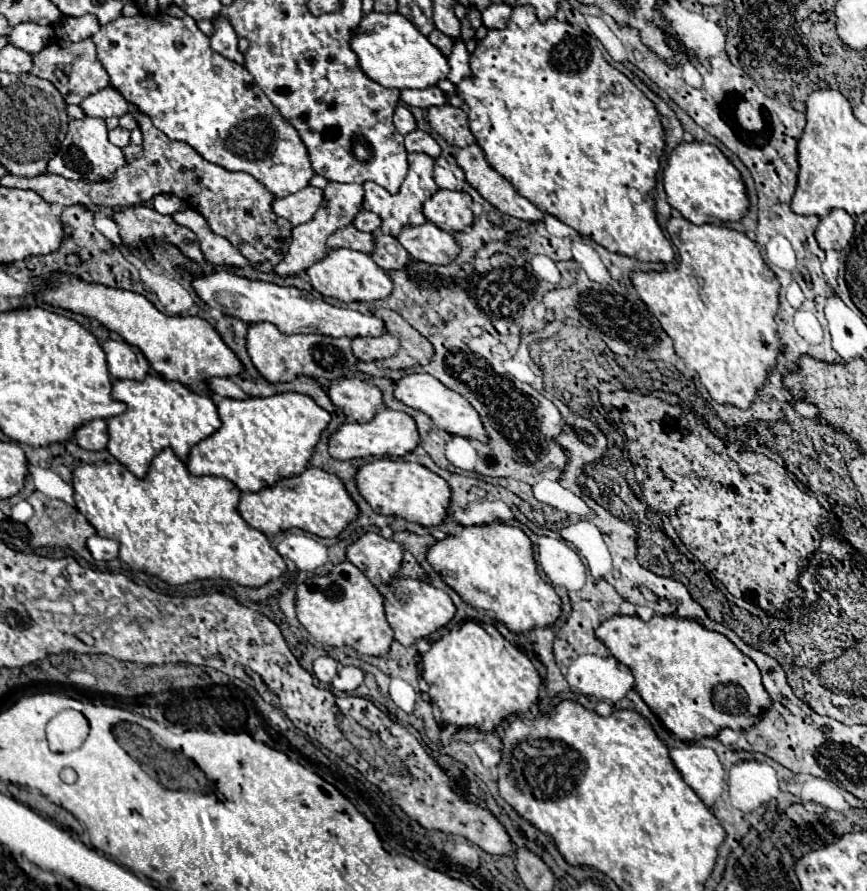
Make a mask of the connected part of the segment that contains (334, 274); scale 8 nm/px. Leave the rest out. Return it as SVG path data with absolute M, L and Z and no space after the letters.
M339 248L339 250L329 250L327 258L319 260L317 264L313 264L307 272L311 286L329 298L341 300L345 304L361 300L361 302L373 302L373 300L383 300L393 292L393 284L391 278L387 276L387 272L383 268L379 268L371 256L363 254L363 252L355 252L349 248Z

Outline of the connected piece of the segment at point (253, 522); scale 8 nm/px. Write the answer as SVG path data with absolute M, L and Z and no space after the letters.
M309 466L303 474L295 478L285 478L277 482L275 488L241 494L239 512L249 526L273 536L291 528L299 528L321 538L335 538L353 520L359 518L359 508L347 494L341 478L313 466Z

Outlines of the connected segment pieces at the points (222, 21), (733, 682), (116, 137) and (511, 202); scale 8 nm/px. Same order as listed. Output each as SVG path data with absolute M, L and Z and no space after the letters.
M219 18L215 22L215 34L211 36L211 48L227 60L243 64L243 54L237 48L237 34L227 22L227 18Z
M659 614L645 622L639 616L613 616L597 628L597 638L621 664L631 668L635 676L635 690L651 708L651 712L657 714L675 736L681 736L679 740L699 740L705 736L713 738L723 728L745 730L757 724L759 714L771 706L771 698L761 684L761 672L755 668L755 662L723 634L711 632L695 620Z
M121 126L109 132L109 140L111 140L115 146L119 146L119 148L125 148L125 146L129 144L129 138L131 138L131 132L125 130L125 128L121 128Z
M471 144L467 148L457 150L455 158L465 172L467 182L499 212L527 220L527 222L543 220L543 212L535 204L531 204L527 198L519 196L517 190L511 186L511 182L491 168L479 144Z

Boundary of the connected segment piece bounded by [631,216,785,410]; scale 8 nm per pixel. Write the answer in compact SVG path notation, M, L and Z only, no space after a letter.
M681 216L667 222L667 232L679 250L679 268L671 272L635 272L631 276L633 288L647 304L649 312L661 322L663 330L673 338L677 356L699 374L699 380L711 398L725 406L751 408L757 392L775 370L777 358L785 352L785 344L779 340L775 324L781 290L779 278L765 264L757 244L743 232L719 224L695 226Z

